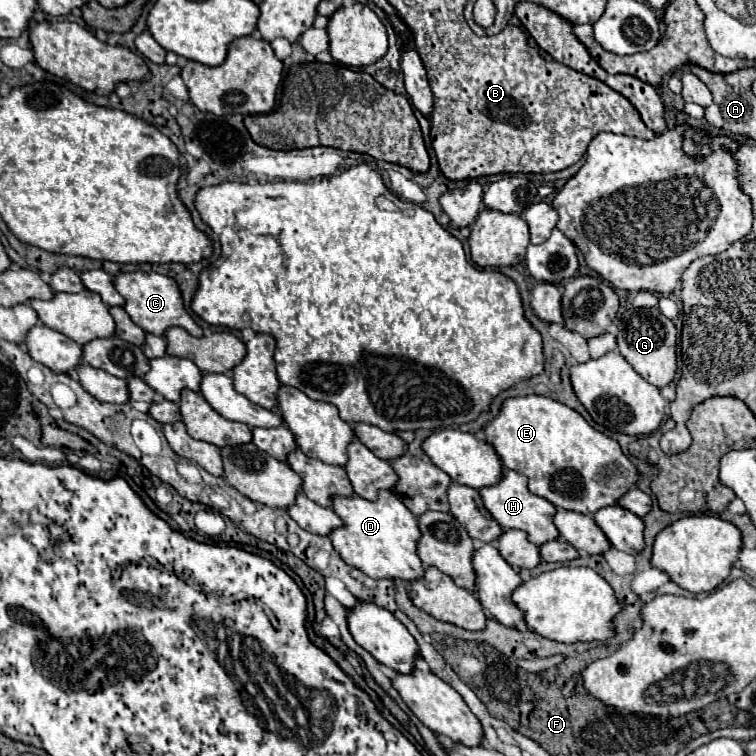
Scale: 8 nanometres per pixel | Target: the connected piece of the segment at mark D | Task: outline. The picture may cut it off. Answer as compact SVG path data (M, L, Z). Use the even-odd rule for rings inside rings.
M381 490L375 502L365 498L333 498L333 510L343 520L343 528L331 532L331 542L341 558L363 570L371 578L391 578L391 580L419 580L423 578L425 566L417 556L417 544L421 540L417 516L391 492Z

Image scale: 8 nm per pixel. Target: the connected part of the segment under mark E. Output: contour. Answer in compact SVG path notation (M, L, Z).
M519 396L507 398L499 416L485 426L487 442L493 444L505 468L521 472L529 478L529 490L547 498L557 508L573 510L593 516L597 510L617 504L617 500L639 482L639 470L631 458L621 450L619 442L595 430L579 412L545 396Z

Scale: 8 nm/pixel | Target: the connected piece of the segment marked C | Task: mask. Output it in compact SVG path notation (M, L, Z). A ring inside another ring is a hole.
M131 272L131 274L119 274L115 276L115 288L119 290L119 294L125 298L125 312L131 316L131 320L141 326L145 332L155 334L155 336L163 336L163 332L167 332L167 328L171 326L181 326L185 328L189 334L193 336L203 336L201 326L193 320L193 316L185 310L183 304L183 294L179 284L163 274L157 272Z

